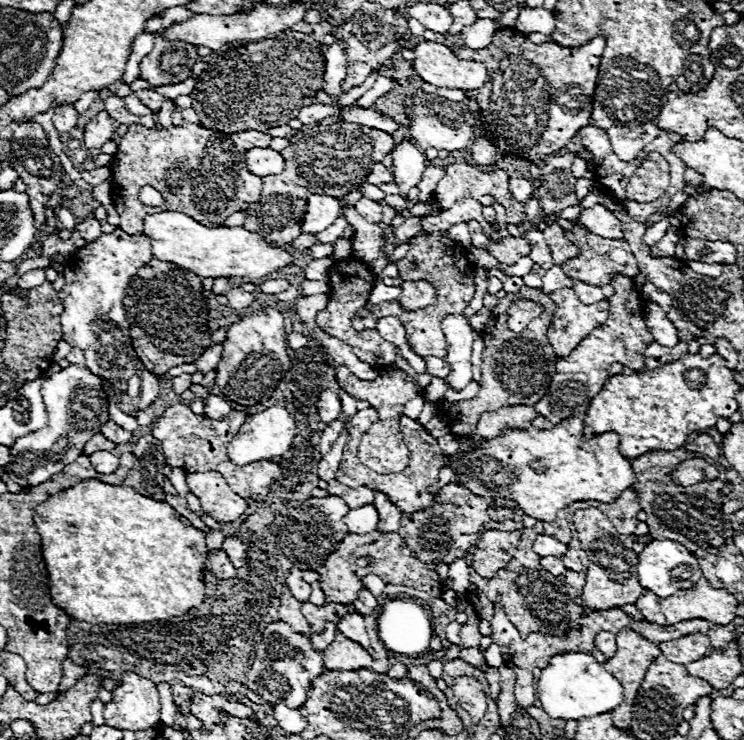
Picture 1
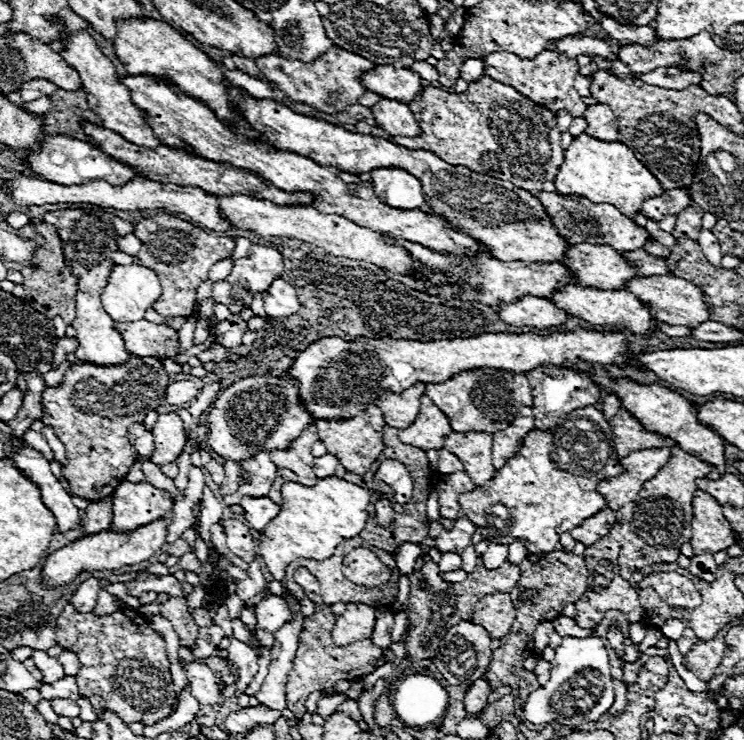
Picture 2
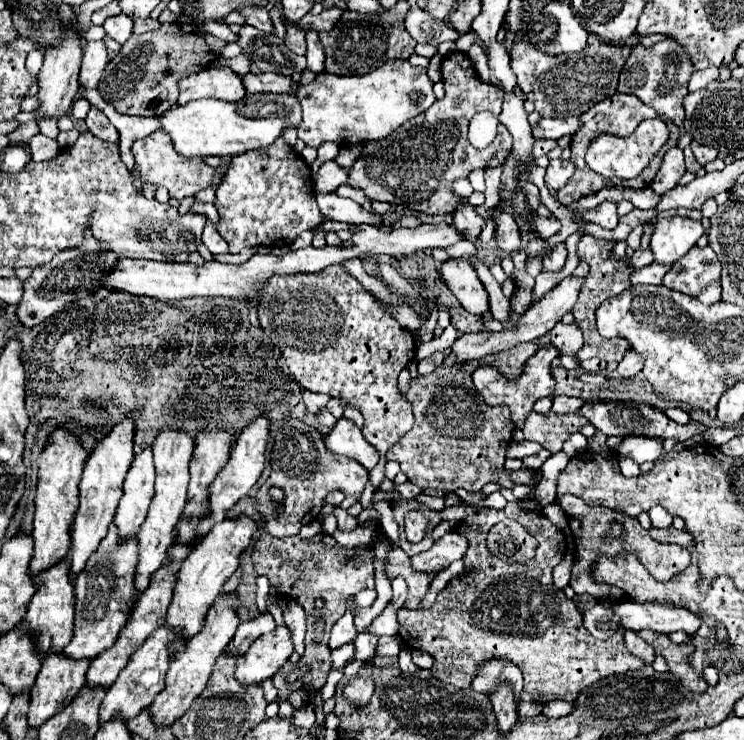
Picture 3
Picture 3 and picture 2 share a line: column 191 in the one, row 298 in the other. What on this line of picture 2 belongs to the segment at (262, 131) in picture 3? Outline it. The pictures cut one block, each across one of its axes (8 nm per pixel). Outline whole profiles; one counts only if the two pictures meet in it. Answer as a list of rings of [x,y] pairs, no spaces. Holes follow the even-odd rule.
[[[116,264],[102,292],[102,304],[116,322],[136,322],[160,298],[158,276],[140,264]]]

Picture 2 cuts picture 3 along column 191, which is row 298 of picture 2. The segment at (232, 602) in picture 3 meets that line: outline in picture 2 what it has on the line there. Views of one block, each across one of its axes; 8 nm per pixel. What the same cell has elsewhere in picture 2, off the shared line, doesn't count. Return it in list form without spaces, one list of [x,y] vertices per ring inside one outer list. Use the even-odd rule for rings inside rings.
[[[640,276],[634,278],[630,282],[630,292],[640,298],[646,304],[652,304],[652,314],[672,326],[692,326],[696,328],[698,324],[712,320],[710,318],[710,310],[706,306],[706,298],[704,292],[700,290],[700,286],[694,286],[692,282],[684,280],[684,278],[670,278],[670,276]]]

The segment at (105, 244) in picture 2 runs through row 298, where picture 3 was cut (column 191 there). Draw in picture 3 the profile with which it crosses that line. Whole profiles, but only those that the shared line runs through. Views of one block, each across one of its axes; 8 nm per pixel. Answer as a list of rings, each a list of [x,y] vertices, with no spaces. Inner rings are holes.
[[[206,68],[198,74],[182,78],[178,82],[178,88],[180,88],[180,96],[178,96],[180,106],[200,98],[238,102],[238,98],[246,96],[240,76],[230,68]]]

